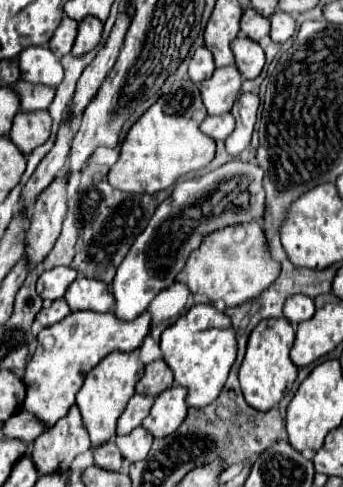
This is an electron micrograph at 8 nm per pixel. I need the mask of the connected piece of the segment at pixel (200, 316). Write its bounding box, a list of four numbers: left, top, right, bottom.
[160,304,238,408]

